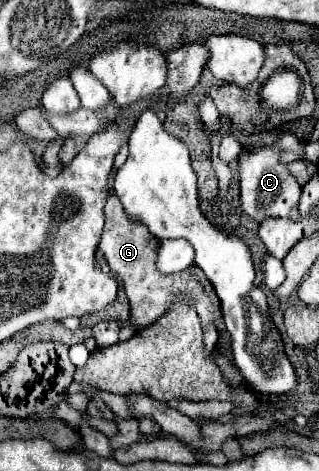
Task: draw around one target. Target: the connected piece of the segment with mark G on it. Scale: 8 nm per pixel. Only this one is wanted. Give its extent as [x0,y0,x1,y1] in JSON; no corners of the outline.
[98,195,220,353]

